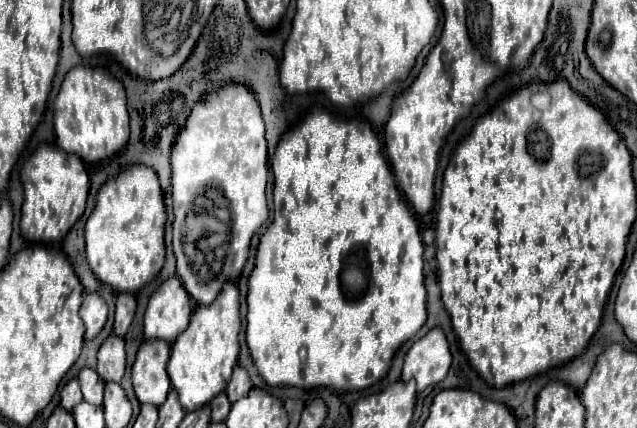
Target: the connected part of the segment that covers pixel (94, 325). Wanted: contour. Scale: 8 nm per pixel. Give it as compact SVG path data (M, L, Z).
M96 292L86 294L84 302L82 302L82 308L80 308L80 316L86 324L86 340L94 338L102 330L102 326L106 322L106 316L108 316L108 306L106 306L104 298Z

